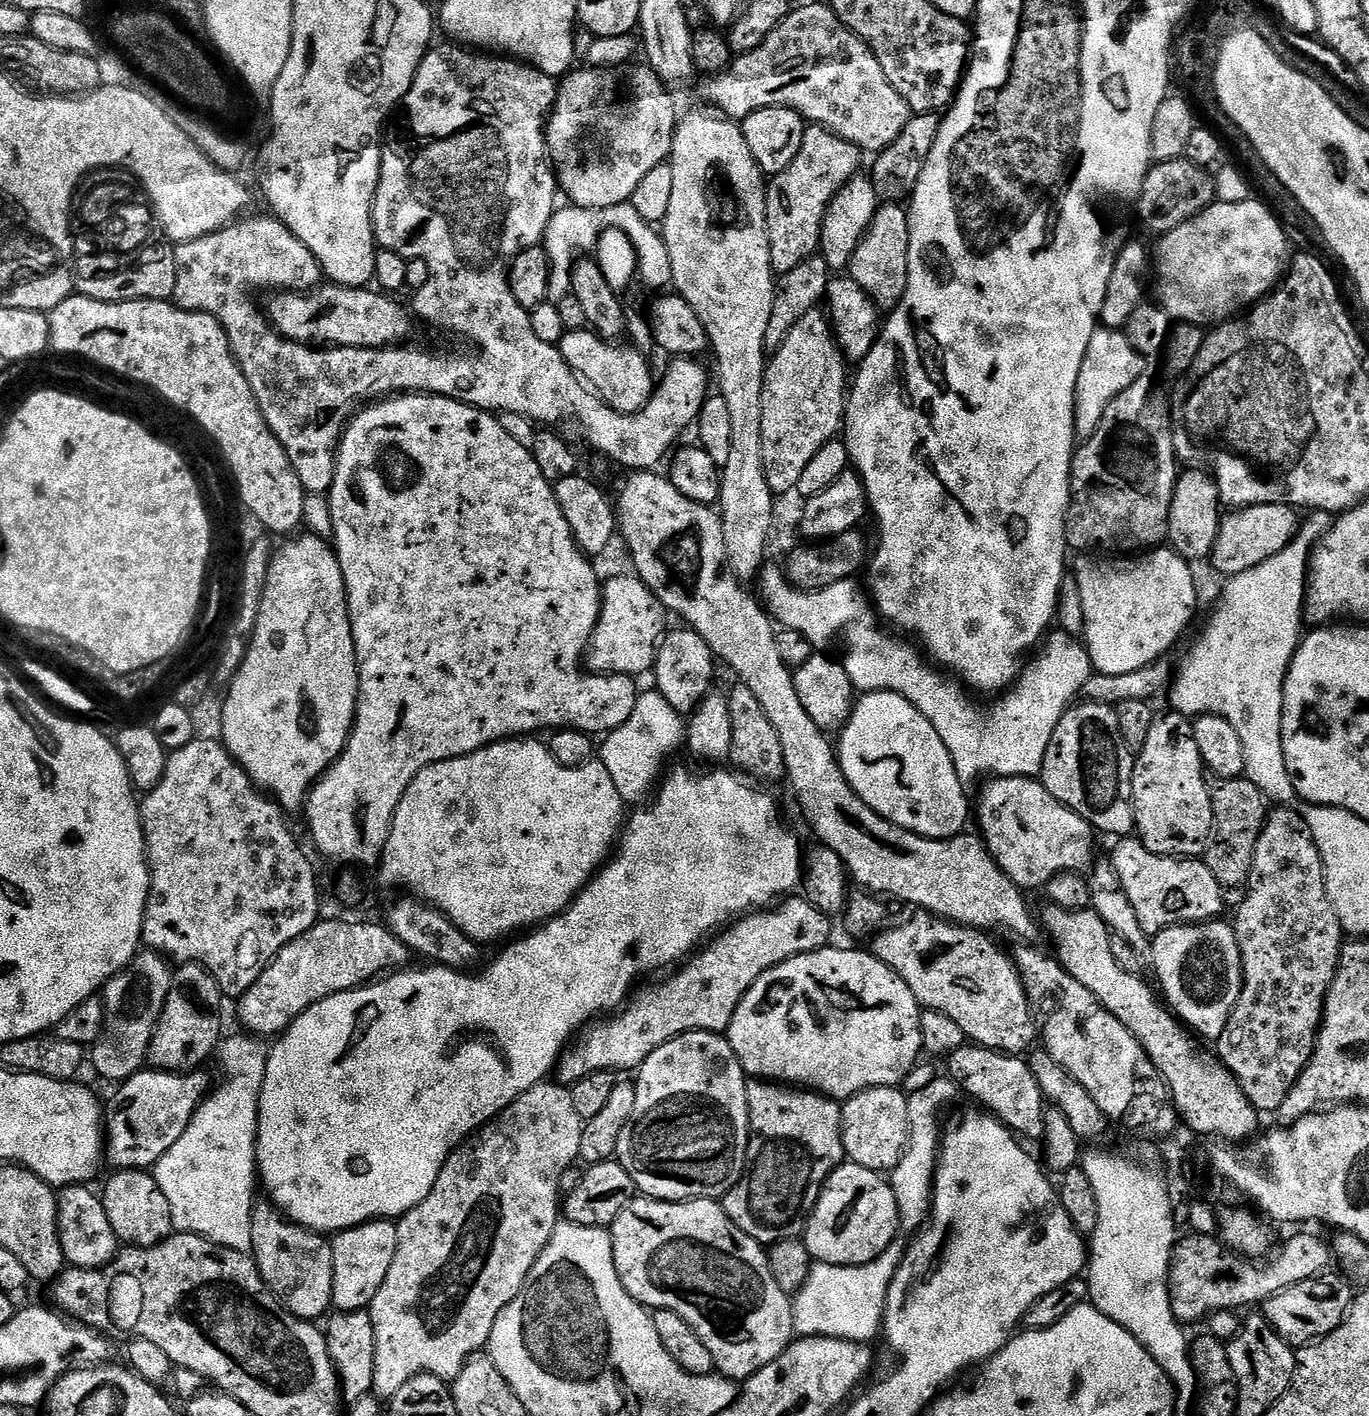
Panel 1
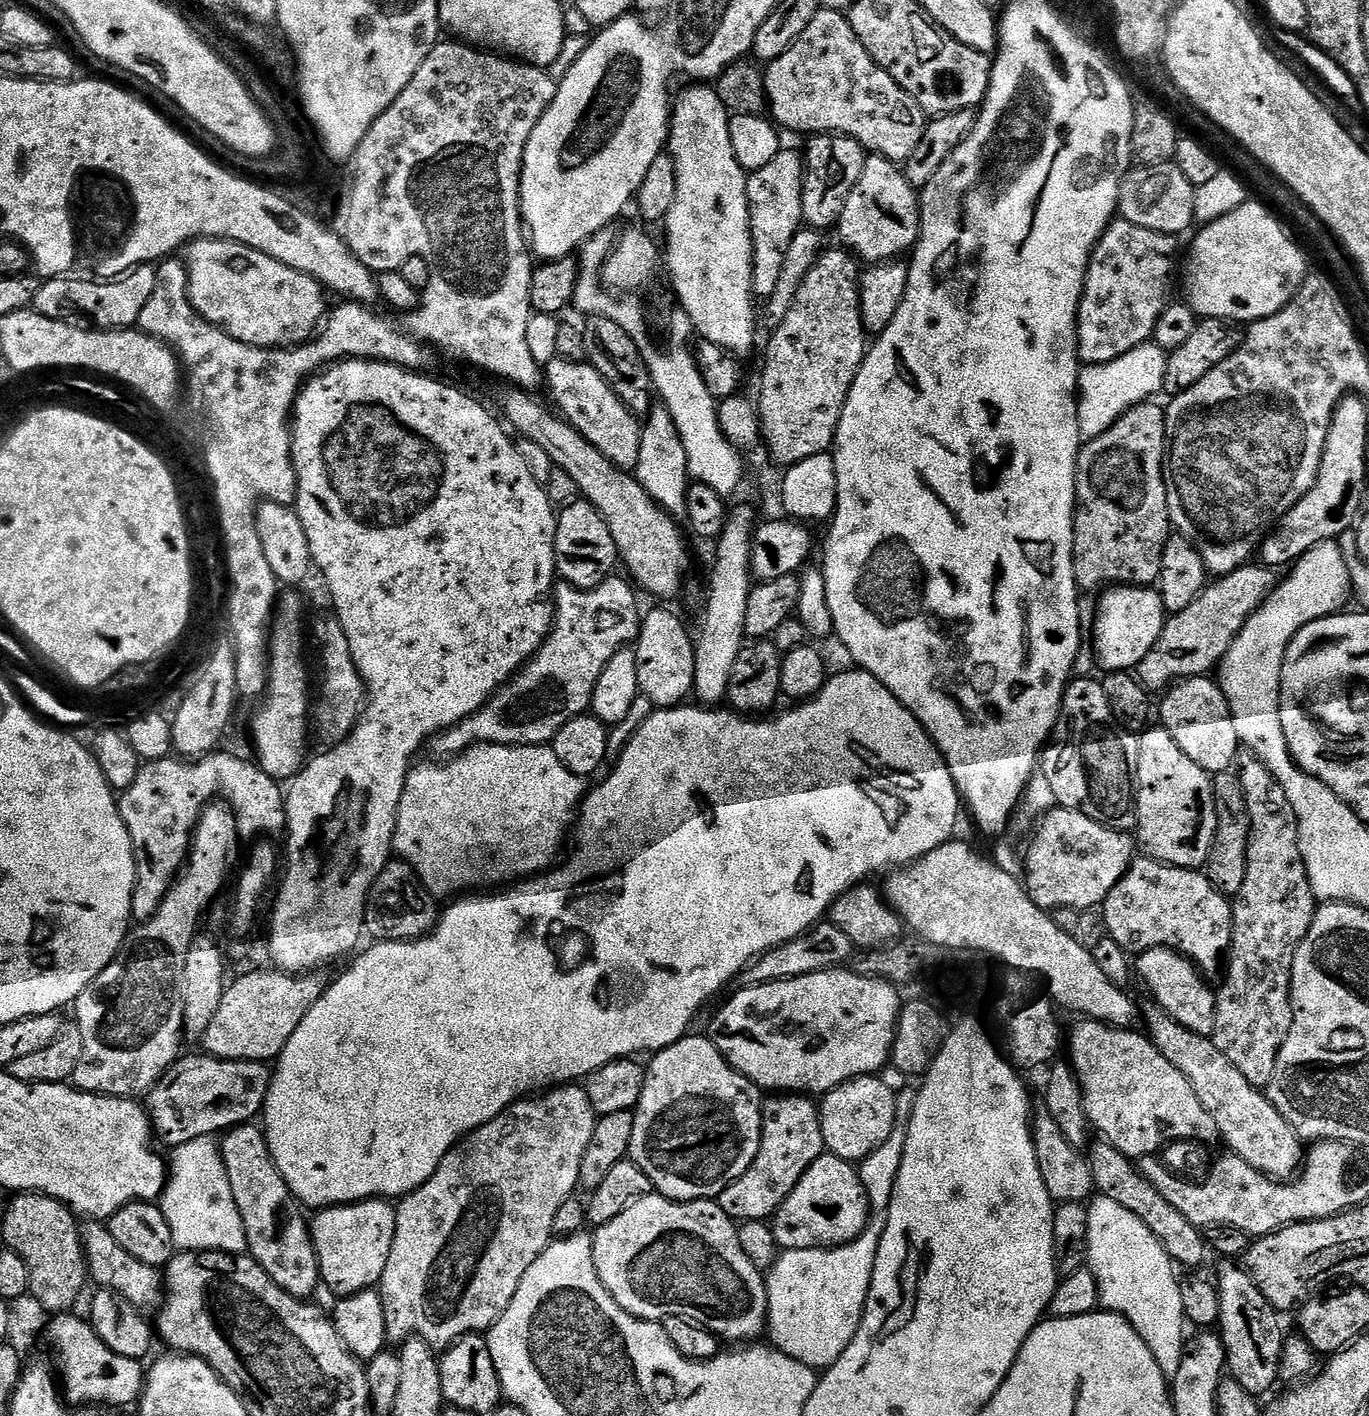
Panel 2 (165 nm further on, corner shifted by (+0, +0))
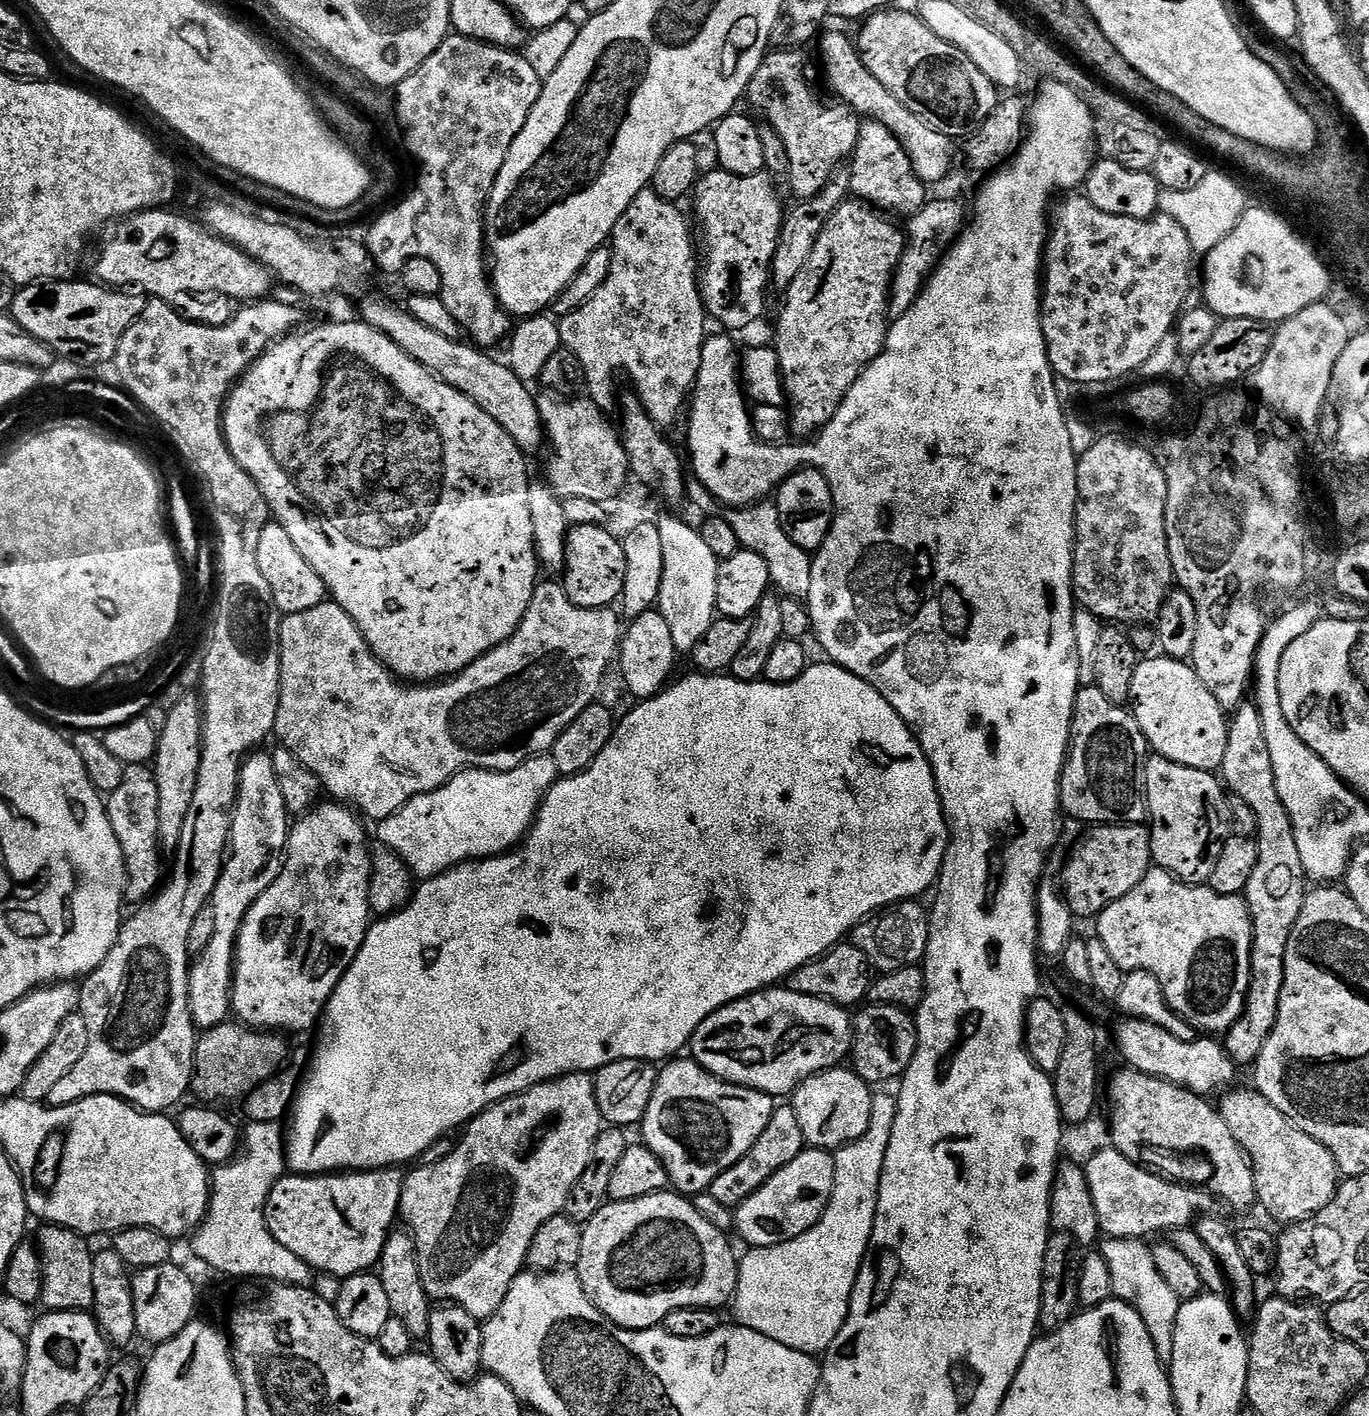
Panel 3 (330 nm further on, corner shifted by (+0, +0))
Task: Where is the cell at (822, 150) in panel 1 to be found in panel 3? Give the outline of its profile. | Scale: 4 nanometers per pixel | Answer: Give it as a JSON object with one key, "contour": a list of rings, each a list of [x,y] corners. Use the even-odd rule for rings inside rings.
{"contour":[[[723,170],[715,171],[705,171],[694,189],[696,220],[704,224],[704,240],[708,243],[708,261],[705,264],[703,261],[698,283],[705,313],[724,327],[721,329],[737,334],[764,316],[768,271],[772,259],[778,256],[776,247],[786,208],[780,205],[777,185],[764,172],[735,176]]]}

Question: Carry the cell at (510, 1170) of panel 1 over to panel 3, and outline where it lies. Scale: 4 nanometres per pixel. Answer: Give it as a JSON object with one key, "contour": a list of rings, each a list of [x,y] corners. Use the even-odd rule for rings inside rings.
{"contour":[[[572,1072],[569,1076],[559,1076],[556,1080],[548,1080],[544,1084],[534,1086],[530,1090],[521,1092],[518,1096],[511,1096],[486,1111],[480,1112],[469,1120],[463,1129],[460,1144],[453,1147],[452,1152],[441,1160],[425,1163],[425,1168],[413,1167],[405,1175],[402,1186],[402,1198],[400,1199],[400,1216],[405,1220],[416,1243],[416,1257],[418,1258],[418,1270],[422,1278],[422,1286],[426,1290],[429,1301],[447,1302],[449,1305],[466,1310],[477,1320],[483,1322],[492,1316],[502,1306],[514,1278],[525,1271],[530,1242],[534,1242],[534,1234],[542,1230],[543,1224],[550,1222],[550,1218],[561,1215],[564,1204],[568,1201],[568,1195],[572,1188],[580,1180],[580,1175],[586,1170],[590,1162],[590,1154],[594,1150],[594,1142],[602,1131],[602,1117],[596,1101],[596,1082],[591,1075],[582,1072]]]}

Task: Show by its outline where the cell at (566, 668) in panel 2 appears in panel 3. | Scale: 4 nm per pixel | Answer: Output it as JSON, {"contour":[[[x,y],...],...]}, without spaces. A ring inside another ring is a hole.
{"contour":[[[538,590],[532,595],[532,606],[526,610],[524,621],[513,634],[511,640],[499,644],[482,658],[478,658],[470,666],[466,666],[458,675],[445,678],[439,682],[428,682],[423,686],[409,686],[393,676],[368,649],[364,635],[358,630],[356,623],[334,602],[325,602],[314,606],[310,610],[302,610],[298,614],[287,614],[280,621],[280,701],[278,702],[278,718],[276,719],[275,739],[279,747],[290,750],[302,766],[306,766],[320,780],[321,789],[328,792],[333,801],[345,806],[351,806],[357,813],[363,814],[369,821],[379,822],[399,812],[415,796],[433,792],[441,788],[445,782],[452,779],[465,768],[485,768],[491,772],[509,772],[520,768],[532,756],[543,756],[551,753],[556,739],[586,710],[586,706],[597,703],[600,687],[604,684],[604,675],[608,667],[613,667],[618,656],[618,649],[622,639],[621,617],[607,608],[579,608],[566,598],[562,598],[559,591],[544,592]]]}

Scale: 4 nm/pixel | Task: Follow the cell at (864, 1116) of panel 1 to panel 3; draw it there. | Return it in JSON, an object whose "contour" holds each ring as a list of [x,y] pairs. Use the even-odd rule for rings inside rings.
{"contour":[[[837,1066],[828,1068],[825,1072],[814,1074],[810,1078],[799,1081],[795,1085],[796,1093],[790,1100],[790,1106],[794,1114],[798,1114],[798,1126],[802,1126],[805,1145],[816,1150],[835,1150],[844,1147],[845,1144],[854,1142],[866,1134],[872,1117],[873,1089],[851,1067]]]}

